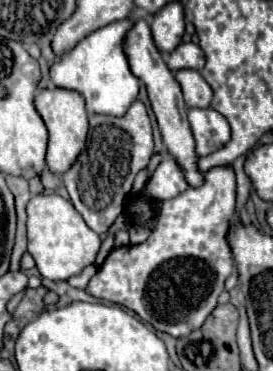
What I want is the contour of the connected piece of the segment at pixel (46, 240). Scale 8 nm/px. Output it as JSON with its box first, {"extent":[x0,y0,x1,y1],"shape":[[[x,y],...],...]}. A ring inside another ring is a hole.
{"extent":[27,194,101,280],"shape":[[[57,194],[31,196],[27,204],[27,252],[33,256],[41,278],[67,280],[95,262],[101,238],[83,222],[73,204]]]}

